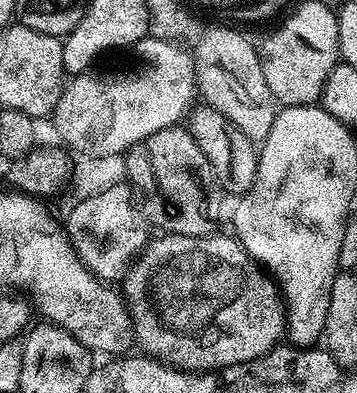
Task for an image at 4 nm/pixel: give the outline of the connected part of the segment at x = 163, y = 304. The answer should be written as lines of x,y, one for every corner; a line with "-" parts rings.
165,233
164,238
153,237
139,255
138,261
131,267
126,281
123,283
122,294
135,320
135,341
141,346
143,353
150,358
158,358
177,370
189,372
215,372
227,370
234,364
249,362
268,354
281,345
286,334
286,302
282,297
282,291
275,281
257,263
252,261
250,255
240,245
235,237
220,238
221,236
209,236
206,238
191,238
181,234

